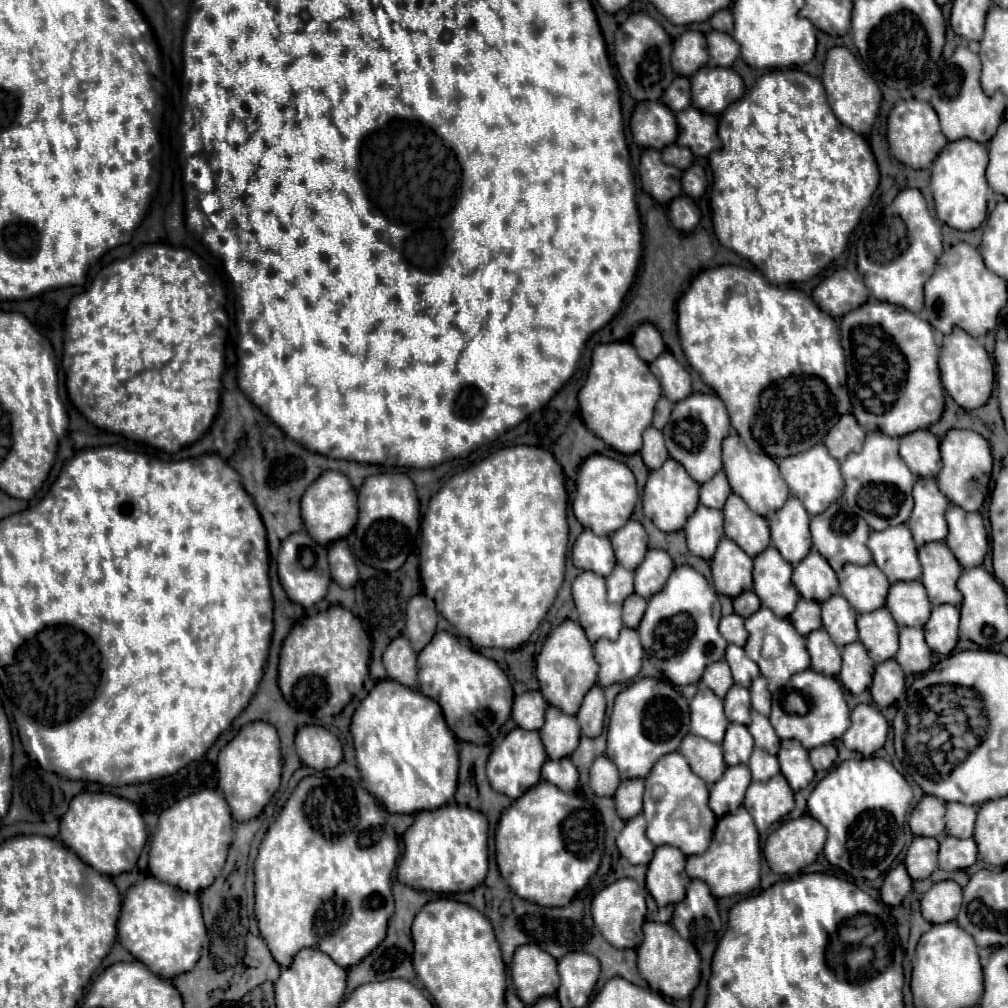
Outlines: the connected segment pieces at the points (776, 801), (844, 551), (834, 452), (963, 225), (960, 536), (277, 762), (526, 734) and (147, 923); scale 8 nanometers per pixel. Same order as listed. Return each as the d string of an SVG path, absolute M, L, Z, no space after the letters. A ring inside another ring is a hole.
M774 775L768 781L752 781L744 807L752 815L758 831L766 831L794 809L794 793L784 775Z
M842 499L832 503L824 513L812 517L810 533L812 533L812 547L820 555L824 555L824 559L828 559L828 563L830 563L830 567L834 571L840 571L840 567L844 567L846 563L854 563L854 565L872 563L872 553L866 547L866 541L868 541L868 535L870 535L870 527Z
M846 413L840 417L836 427L832 427L832 431L828 431L824 445L828 447L828 451L834 459L844 461L848 453L862 449L864 437L866 437L866 431L856 423L854 415Z
M960 139L948 143L938 159L932 163L930 189L934 195L934 209L940 221L958 231L974 231L986 219L988 205L988 183L984 177L988 165L988 149L982 143L972 143L972 139Z
M950 507L946 511L948 537L946 545L956 555L964 569L982 565L988 553L988 533L980 513L968 513L960 507Z
M256 721L246 725L222 751L218 757L218 789L224 793L224 799L232 811L232 817L236 821L250 821L262 813L266 803L272 799L272 795L280 787L280 775L282 775L282 753L280 753L280 741L274 725Z
M516 727L514 731L510 731L506 735L506 739L500 743L500 747L492 751L492 755L488 759L488 767L486 767L488 781L490 781L492 789L496 789L498 793L508 795L510 799L518 799L520 795L524 795L524 791L532 789L540 781L540 769L542 769L544 761L546 761L546 751L544 751L538 731L524 731L524 729Z
M146 877L128 889L122 903L122 915L118 919L118 939L122 947L128 949L154 975L172 979L194 969L206 938L207 929L196 895L180 891L168 883L160 883L152 877Z

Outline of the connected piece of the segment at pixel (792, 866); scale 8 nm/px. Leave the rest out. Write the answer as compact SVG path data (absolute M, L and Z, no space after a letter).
M802 815L798 819L790 819L790 821L782 823L774 833L770 833L770 837L766 839L766 845L764 845L764 855L774 873L798 875L804 867L808 867L810 863L816 861L824 843L826 843L826 827L818 819L814 819L810 815Z

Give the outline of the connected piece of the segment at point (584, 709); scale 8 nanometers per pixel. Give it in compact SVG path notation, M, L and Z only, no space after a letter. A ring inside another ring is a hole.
M596 685L588 691L584 697L584 703L576 715L582 735L584 737L598 737L604 727L604 717L606 717L606 701L602 689Z

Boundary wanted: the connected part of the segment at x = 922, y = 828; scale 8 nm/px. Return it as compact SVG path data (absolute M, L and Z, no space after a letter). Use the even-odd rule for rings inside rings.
M924 795L922 801L914 807L908 823L914 835L940 837L944 833L944 815L946 815L946 803L938 797Z

